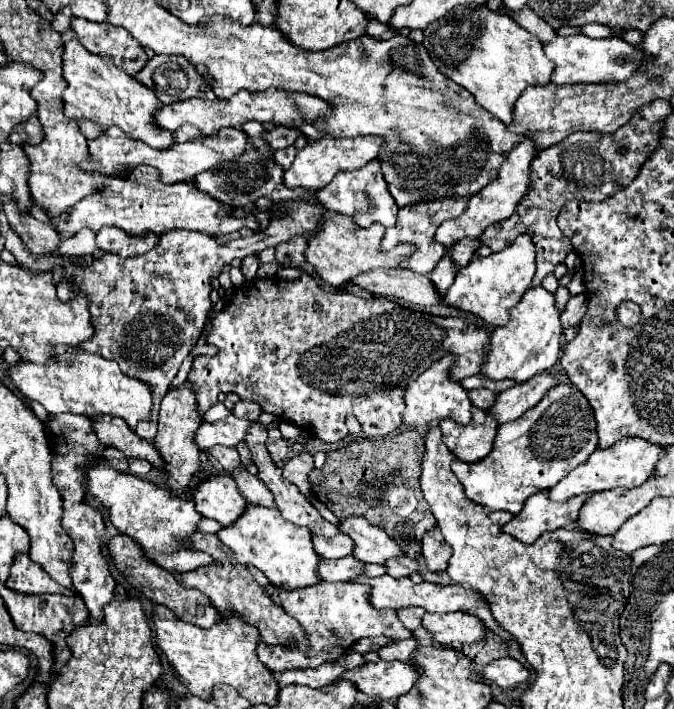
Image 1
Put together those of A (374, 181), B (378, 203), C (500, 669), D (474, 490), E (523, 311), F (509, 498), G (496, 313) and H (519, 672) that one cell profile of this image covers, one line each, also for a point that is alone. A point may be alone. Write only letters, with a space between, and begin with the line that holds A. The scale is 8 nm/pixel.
A B
C H
D F
E
G

